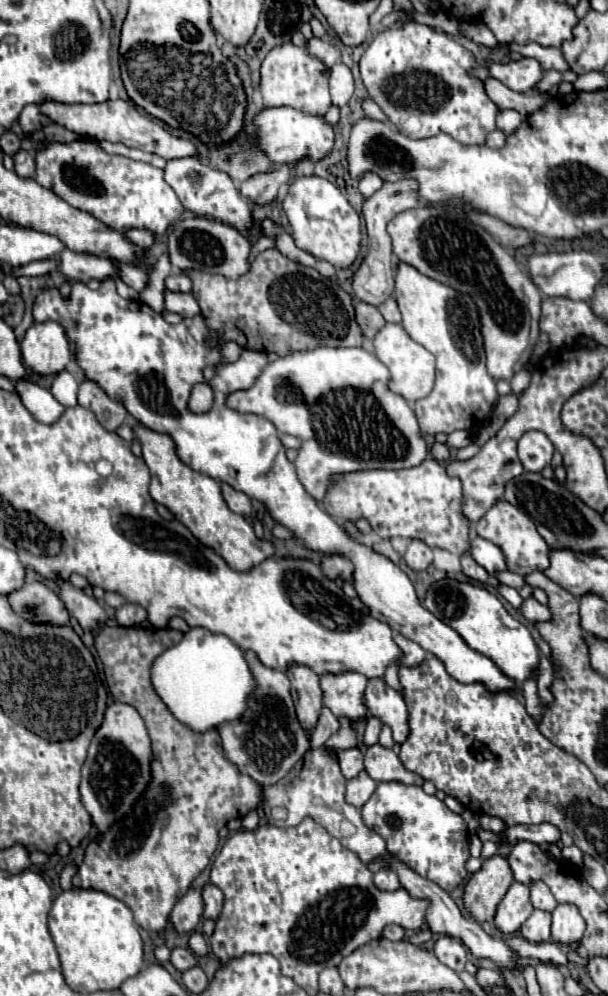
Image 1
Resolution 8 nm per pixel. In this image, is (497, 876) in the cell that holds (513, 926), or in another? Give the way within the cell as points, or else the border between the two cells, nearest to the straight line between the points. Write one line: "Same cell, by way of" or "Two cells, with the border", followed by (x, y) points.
Two cells, with the border (492, 924), (501, 899), (505, 897), (509, 887), (514, 882)

